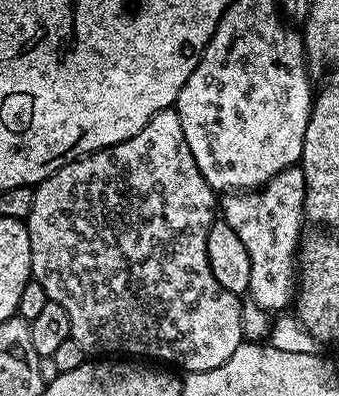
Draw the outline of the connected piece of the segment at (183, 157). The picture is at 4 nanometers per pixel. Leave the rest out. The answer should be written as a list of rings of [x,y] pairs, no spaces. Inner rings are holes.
[[[170,108],[159,112],[149,121],[147,128],[143,128],[143,132],[135,132],[131,140],[123,140],[114,146],[96,150],[86,158],[77,158],[71,164],[47,176],[47,180],[36,186],[31,212],[27,219],[31,240],[32,281],[43,284],[43,292],[47,292],[49,301],[60,304],[63,312],[67,312],[67,320],[71,320],[69,336],[77,341],[79,348],[83,348],[86,355],[140,356],[142,359],[156,360],[170,367],[178,366],[173,368],[191,374],[219,368],[223,360],[231,360],[235,348],[239,348],[243,341],[241,332],[243,302],[238,295],[227,292],[227,288],[223,288],[219,280],[215,280],[211,272],[211,264],[207,260],[207,232],[214,224],[213,210],[215,214],[218,206],[218,195],[207,184],[207,180],[203,180],[203,172],[199,172],[199,164],[195,164],[195,156],[191,156],[191,148],[187,148],[187,136],[183,136],[183,124],[176,109]]]

